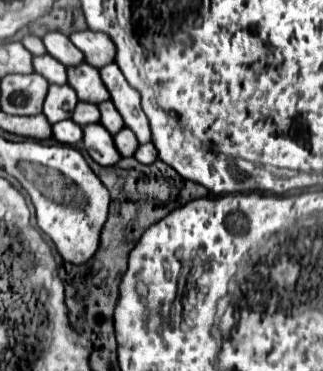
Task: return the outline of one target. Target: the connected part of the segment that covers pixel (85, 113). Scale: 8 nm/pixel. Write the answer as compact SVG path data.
M78 101L76 109L74 109L74 115L72 115L72 121L78 123L80 127L88 125L88 123L98 123L100 121L100 111L94 103L84 103L84 101Z

